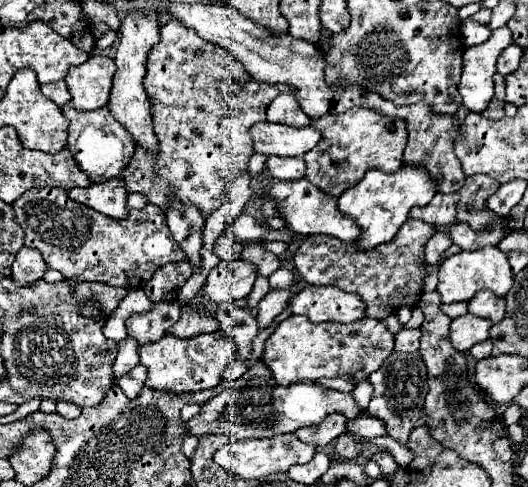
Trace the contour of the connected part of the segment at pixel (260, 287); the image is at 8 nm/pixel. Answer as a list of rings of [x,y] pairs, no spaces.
[[[258,276],[256,278],[256,284],[254,284],[254,288],[252,288],[252,292],[250,292],[250,296],[246,296],[246,300],[248,300],[248,304],[252,304],[252,308],[256,308],[258,306],[258,302],[266,296],[266,292],[270,290],[270,284],[268,284],[268,278],[262,278],[262,276]]]

